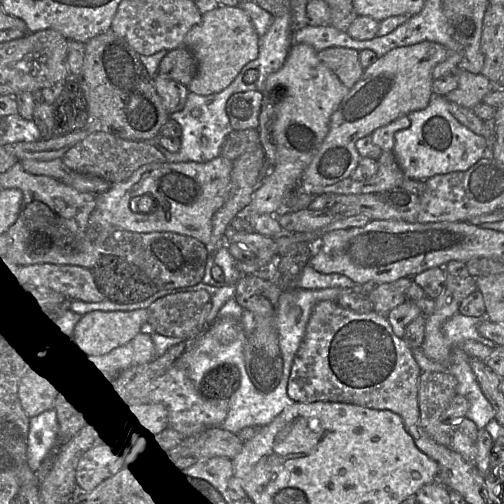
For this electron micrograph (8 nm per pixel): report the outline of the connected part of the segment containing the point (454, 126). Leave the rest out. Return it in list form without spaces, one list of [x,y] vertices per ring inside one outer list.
[[[433,93],[429,105],[425,109],[411,112],[408,117],[411,124],[407,129],[395,133],[395,144],[392,150],[406,178],[426,181],[438,174],[466,171],[489,152],[488,140],[467,128],[452,115],[449,110],[449,101],[445,96]]]

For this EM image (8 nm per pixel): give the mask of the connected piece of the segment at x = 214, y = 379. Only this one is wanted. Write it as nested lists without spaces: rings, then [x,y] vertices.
[[[223,364],[209,370],[199,385],[199,394],[205,399],[230,400],[238,390],[240,373],[235,365]]]

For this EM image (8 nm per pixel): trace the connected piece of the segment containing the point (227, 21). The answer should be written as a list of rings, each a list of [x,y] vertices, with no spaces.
[[[223,6],[202,14],[199,23],[186,34],[182,46],[189,49],[197,62],[196,76],[187,85],[198,95],[218,93],[228,87],[241,69],[259,54],[259,38],[249,15],[239,6]]]

